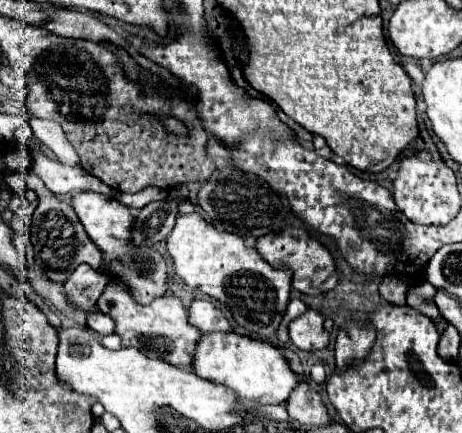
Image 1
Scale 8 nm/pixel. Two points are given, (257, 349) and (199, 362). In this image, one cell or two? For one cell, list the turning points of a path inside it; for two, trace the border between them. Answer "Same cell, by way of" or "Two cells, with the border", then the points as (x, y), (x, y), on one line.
Same cell, by way of (245, 362)

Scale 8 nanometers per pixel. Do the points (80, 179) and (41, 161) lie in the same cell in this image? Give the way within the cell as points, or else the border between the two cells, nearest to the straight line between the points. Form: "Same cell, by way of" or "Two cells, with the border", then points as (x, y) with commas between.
Same cell, by way of (66, 185)

